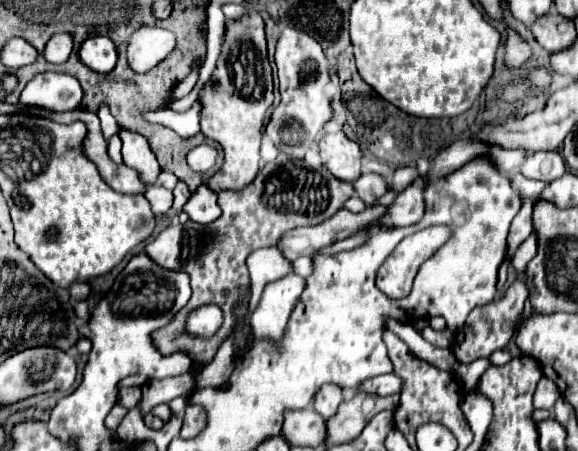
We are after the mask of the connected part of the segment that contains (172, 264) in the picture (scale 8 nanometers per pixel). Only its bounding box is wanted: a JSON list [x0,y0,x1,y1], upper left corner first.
[146,153,354,365]

